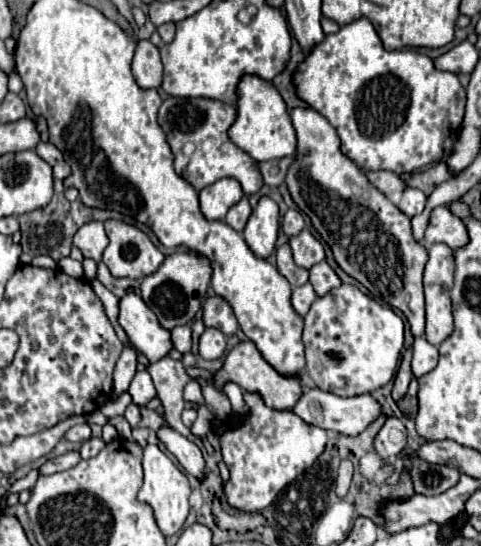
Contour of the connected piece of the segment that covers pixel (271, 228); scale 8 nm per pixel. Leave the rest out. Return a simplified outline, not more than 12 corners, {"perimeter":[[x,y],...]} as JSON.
{"perimeter":[[261,198],[243,238],[267,258],[279,236],[279,206]]}

